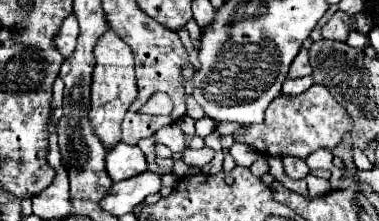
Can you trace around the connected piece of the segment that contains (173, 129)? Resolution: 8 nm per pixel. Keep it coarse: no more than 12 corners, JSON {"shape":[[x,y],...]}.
{"shape":[[177,124],[161,126],[153,134],[171,152],[185,150],[185,134]]}

